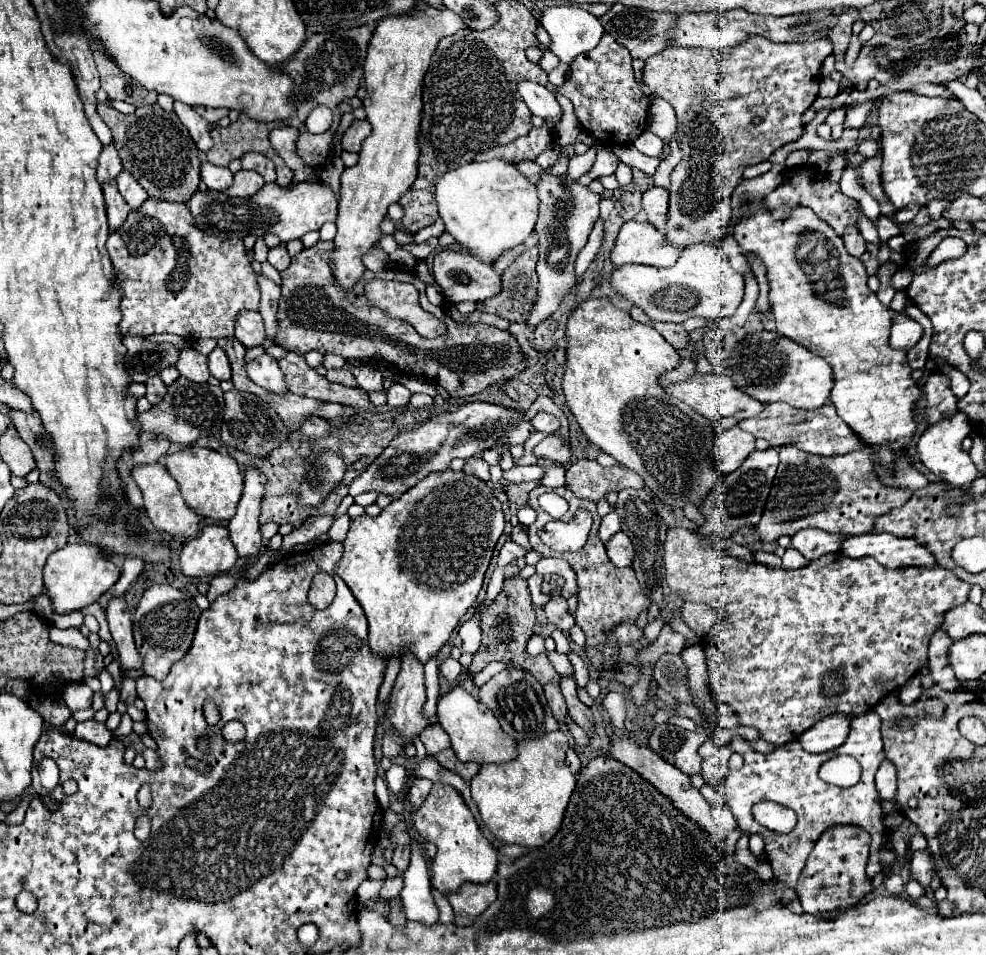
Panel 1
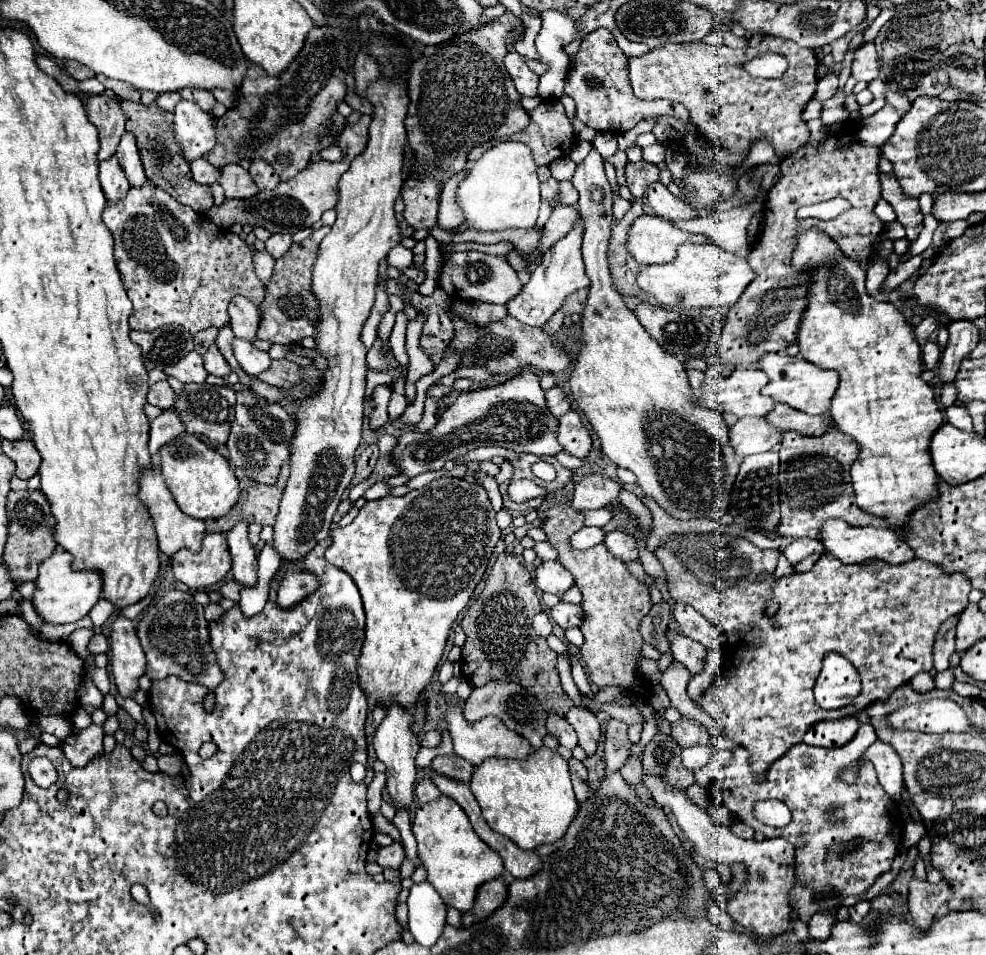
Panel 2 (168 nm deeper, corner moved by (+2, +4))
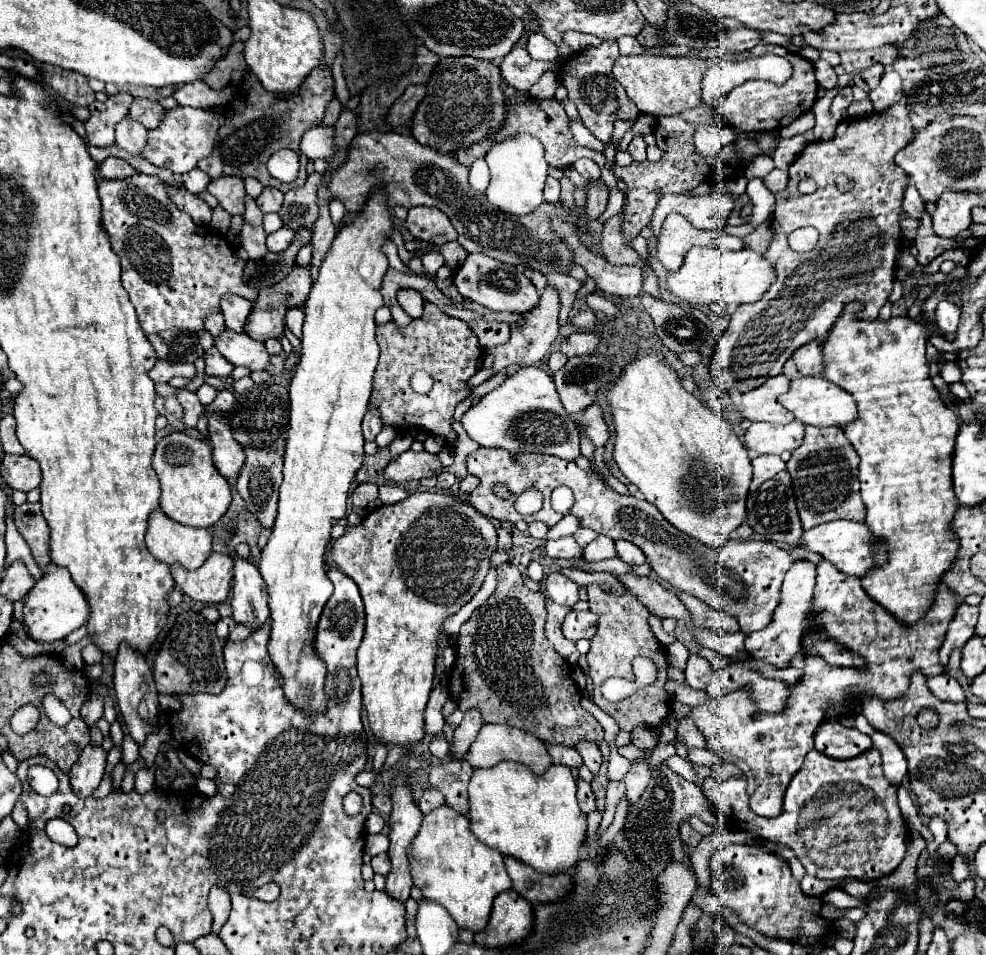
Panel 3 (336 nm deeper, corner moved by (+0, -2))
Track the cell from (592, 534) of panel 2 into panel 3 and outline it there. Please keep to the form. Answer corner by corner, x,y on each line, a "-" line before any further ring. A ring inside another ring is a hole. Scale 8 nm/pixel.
567,535
567,537
547,541
545,555
553,557
553,559
573,559
573,557
583,555
583,547
575,541
573,535

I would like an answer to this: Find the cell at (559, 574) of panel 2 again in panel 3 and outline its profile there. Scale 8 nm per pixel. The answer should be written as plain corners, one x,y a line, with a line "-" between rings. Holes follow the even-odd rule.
557,571
545,577
545,593
555,603
567,605
567,607
573,607
579,601
579,585

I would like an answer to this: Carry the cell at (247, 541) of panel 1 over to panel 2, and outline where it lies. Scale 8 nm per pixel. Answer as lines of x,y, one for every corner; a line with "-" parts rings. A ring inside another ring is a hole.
241,521
237,523
229,533
227,533
227,541
229,541
229,551
233,557
233,577
237,583
241,583
243,587
253,587
257,583
257,557
255,557
255,549
247,539
247,523

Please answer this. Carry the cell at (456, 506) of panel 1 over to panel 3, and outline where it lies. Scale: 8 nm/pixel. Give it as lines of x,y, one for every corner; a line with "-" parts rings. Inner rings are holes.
431,491
377,507
361,523
347,525
345,535
331,543
327,559
357,583
365,603
367,623
365,637
357,649
357,671
363,683
361,693
369,727
379,741
409,747
423,739
423,711
433,689
441,627
481,589
495,549
497,531
483,513
447,493

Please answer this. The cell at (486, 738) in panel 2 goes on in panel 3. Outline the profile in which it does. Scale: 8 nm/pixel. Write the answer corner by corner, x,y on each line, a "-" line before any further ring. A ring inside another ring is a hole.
491,723
481,727
479,743
473,743
469,747
469,751
465,755
465,761
475,769
477,767
493,767
499,761
517,761
517,763
527,765
537,775
541,775
551,765
551,757
545,749
545,743
539,741
535,735
525,733
521,729
515,729
511,725
491,725

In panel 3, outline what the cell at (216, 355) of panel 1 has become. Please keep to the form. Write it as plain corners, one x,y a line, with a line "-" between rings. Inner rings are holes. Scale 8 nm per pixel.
211,347
205,353
205,375
215,375
215,377
229,377
233,371
233,365
217,351
217,347

